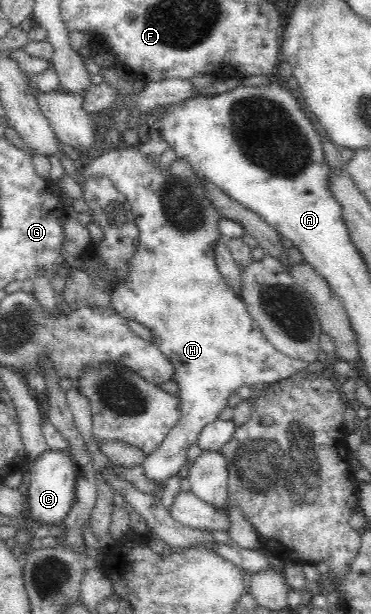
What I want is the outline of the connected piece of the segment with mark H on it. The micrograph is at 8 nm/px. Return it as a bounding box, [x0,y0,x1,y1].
[75,146,308,484]

